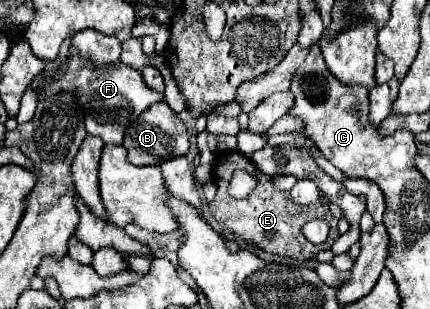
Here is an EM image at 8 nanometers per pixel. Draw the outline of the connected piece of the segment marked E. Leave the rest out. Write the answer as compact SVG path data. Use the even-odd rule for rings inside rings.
M237 151L221 153L217 157L217 163L215 163L215 183L217 183L217 195L215 195L213 203L209 205L213 217L217 221L221 221L225 229L229 229L231 233L239 235L241 239L245 239L249 243L255 243L263 251L269 251L269 253L275 253L275 255L281 255L281 257L295 257L295 259L303 261L303 259L313 259L323 249L331 249L333 241L339 237L337 217L329 211L327 205L297 205L297 203L293 203L289 193L275 189L271 185L271 181L269 181L269 175L261 173L253 165L251 159L247 159L245 155L241 155ZM237 169L243 169L243 171L251 173L257 179L257 185L255 185L253 193L247 195L245 199L235 199L235 197L231 197L227 193L227 185L229 185L231 177L233 177L233 173ZM311 219L323 219L323 221L329 223L331 231L329 231L327 241L315 245L309 239L305 239L305 235L301 233L301 227L307 221L311 221Z

